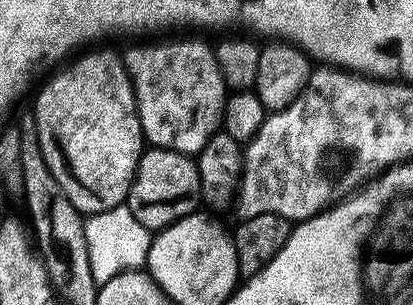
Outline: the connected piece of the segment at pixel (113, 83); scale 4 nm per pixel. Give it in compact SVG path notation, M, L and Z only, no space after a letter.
M94 52L83 53L86 55L75 66L67 65L62 68L67 70L59 69L49 79L51 82L39 92L34 102L32 115L34 126L38 129L40 152L52 176L56 176L56 184L60 184L64 196L68 196L68 200L83 216L108 212L125 203L130 185L134 183L138 162L144 153L138 101L134 98L134 86L125 65L110 54L90 53Z

